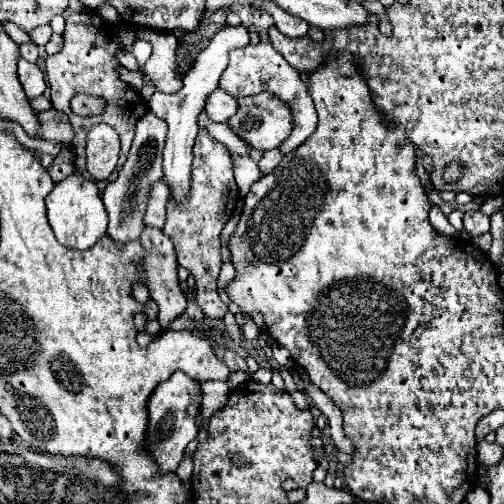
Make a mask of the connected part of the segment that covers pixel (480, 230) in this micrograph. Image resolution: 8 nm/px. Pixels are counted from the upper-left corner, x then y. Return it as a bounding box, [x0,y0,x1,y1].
[464,210,490,238]

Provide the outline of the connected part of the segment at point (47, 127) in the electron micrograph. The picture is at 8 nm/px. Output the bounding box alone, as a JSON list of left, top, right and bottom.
[36,108,72,146]

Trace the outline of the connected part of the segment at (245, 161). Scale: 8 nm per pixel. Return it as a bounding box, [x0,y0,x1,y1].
[230,152,260,198]

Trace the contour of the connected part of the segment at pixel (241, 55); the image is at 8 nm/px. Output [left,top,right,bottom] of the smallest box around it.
[218,30,316,154]

